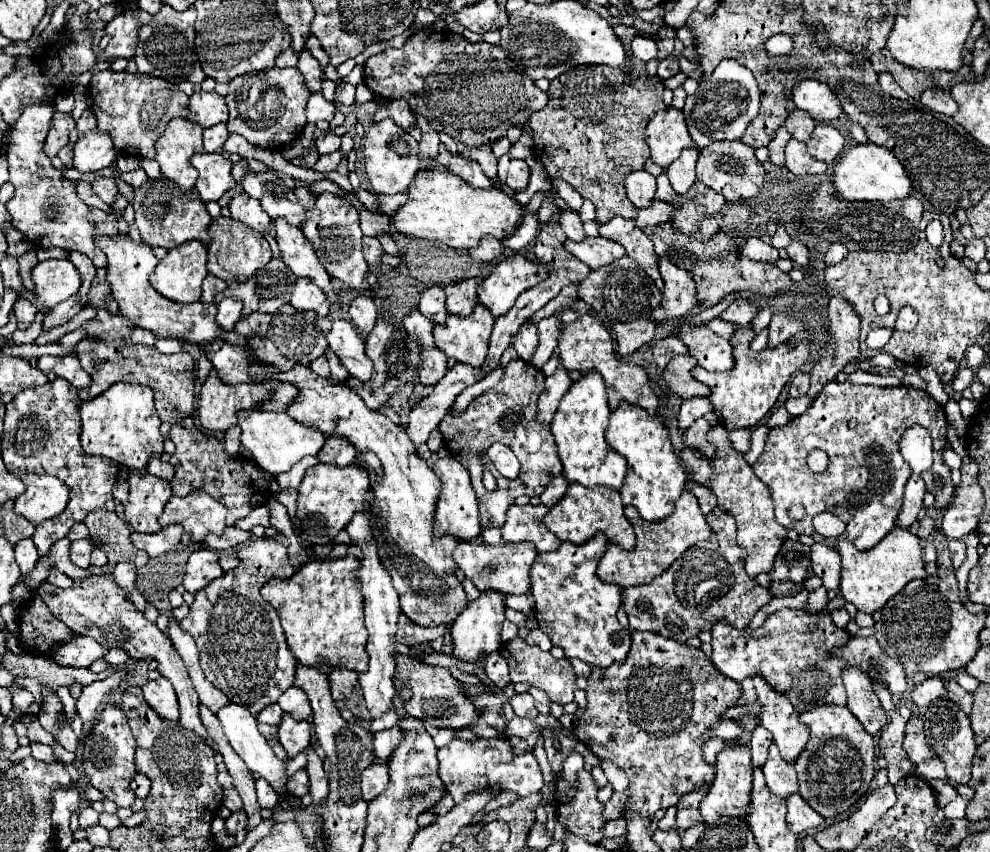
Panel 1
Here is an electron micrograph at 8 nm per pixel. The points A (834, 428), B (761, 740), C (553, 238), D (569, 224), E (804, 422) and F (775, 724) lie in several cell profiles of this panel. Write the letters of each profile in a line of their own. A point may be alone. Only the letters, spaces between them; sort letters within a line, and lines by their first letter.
A E
B
C
D
F

